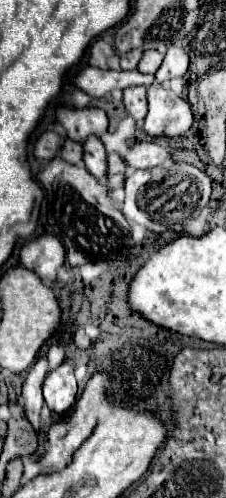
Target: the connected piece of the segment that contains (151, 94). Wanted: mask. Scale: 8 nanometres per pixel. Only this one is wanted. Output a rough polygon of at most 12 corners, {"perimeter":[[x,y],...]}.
{"perimeter":[[148,88],[148,136],[180,136],[190,104],[172,90]]}

